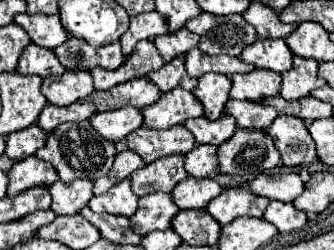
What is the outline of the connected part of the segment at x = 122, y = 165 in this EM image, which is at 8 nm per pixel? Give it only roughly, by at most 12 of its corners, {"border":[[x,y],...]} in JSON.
{"border":[[132,150],[116,154],[110,172],[94,180],[94,194],[104,194],[146,162]]}

